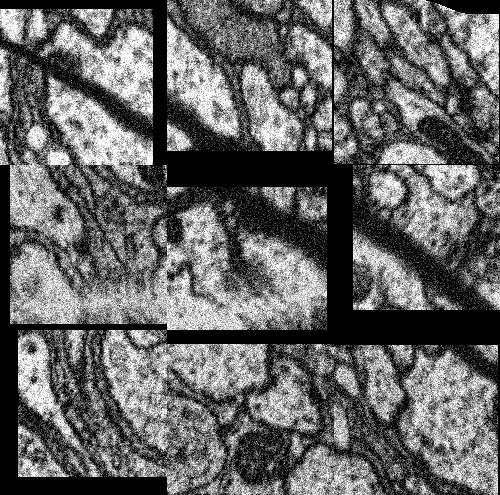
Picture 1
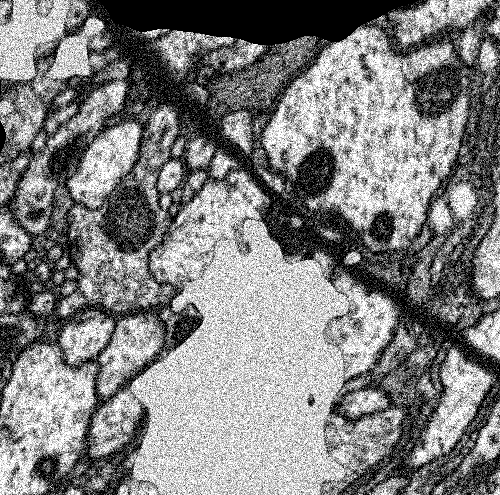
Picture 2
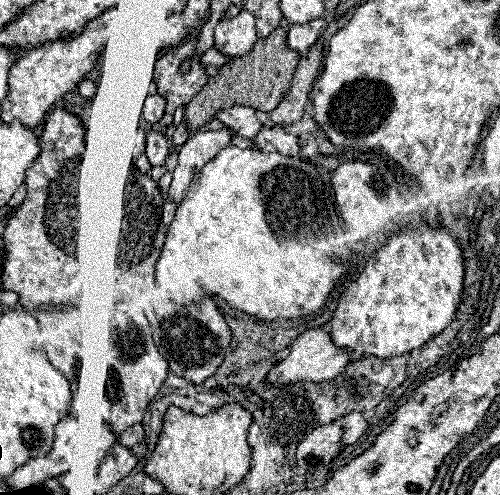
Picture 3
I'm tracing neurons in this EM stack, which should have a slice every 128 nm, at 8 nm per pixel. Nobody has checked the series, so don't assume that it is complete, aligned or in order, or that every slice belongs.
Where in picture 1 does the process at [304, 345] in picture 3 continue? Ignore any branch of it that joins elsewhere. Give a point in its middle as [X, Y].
[287, 402]

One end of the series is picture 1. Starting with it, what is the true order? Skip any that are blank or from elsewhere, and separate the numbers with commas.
1, 2, 3

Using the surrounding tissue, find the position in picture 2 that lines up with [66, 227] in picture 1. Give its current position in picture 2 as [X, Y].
[456, 309]

